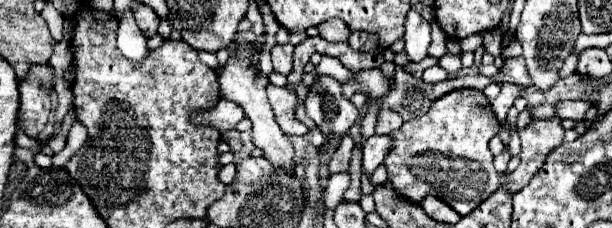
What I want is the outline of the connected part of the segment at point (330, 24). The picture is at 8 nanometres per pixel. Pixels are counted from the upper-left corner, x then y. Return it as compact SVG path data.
M330 18L330 20L324 20L320 24L320 36L328 42L346 42L350 32L348 32L348 26L342 20Z

